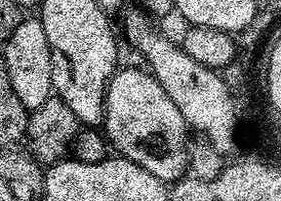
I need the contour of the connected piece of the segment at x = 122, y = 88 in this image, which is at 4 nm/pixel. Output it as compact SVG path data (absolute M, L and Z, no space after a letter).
M121 66L110 78L109 88L105 91L103 135L116 155L126 156L131 162L135 162L135 166L143 166L143 170L147 170L147 174L155 174L155 178L166 182L176 182L189 171L191 132L183 114L179 114L179 106L175 106L175 102L171 102L167 90L163 90L163 86L159 86L159 82L153 77L152 72L144 67L141 68Z

